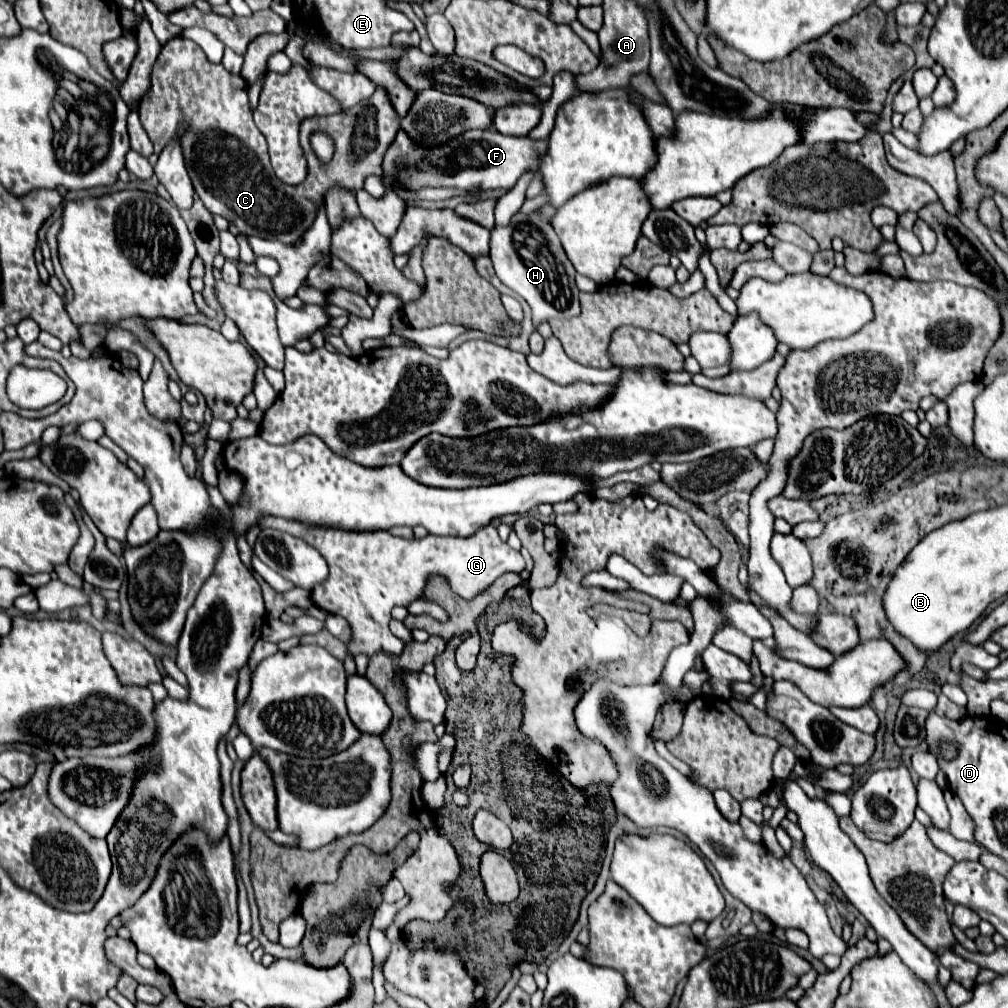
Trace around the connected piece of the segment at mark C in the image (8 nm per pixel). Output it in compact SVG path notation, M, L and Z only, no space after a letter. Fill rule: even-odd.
M184 37L170 39L162 45L152 67L148 95L140 101L138 115L154 143L154 153L160 153L176 139L180 123L188 123L180 147L184 147L192 185L210 213L226 217L246 235L260 235L288 245L296 243L312 227L320 199L332 185L362 189L364 177L382 175L382 155L400 129L400 115L396 115L384 87L378 87L370 99L360 101L348 111L304 119L300 123L300 145L308 159L308 177L300 185L286 185L276 179L270 167L266 139L256 131L244 79L226 71L224 65L208 61L200 45ZM316 129L334 137L336 153L330 165L322 165L310 147L308 137Z

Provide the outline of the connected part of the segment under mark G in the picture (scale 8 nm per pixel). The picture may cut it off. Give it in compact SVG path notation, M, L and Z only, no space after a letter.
M266 517L260 521L262 527L290 533L308 545L316 547L326 563L330 565L330 577L320 587L314 587L314 605L328 613L342 615L354 635L348 645L352 655L400 655L404 649L402 640L395 637L390 629L390 609L396 605L408 607L412 601L424 595L428 579L432 575L446 577L452 593L462 599L474 599L488 589L500 575L518 573L526 567L520 551L512 549L498 537L496 527L482 527L472 537L438 537L426 535L424 539L402 539L388 531L376 533L352 533L341 529L304 527L298 521Z

